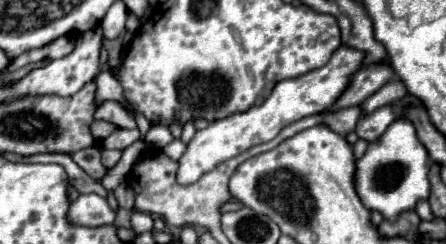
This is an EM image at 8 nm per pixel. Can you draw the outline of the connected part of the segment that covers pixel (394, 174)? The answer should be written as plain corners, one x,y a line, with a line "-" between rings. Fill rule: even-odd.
398,115
376,141
368,143
366,153
356,159
356,193
366,209
380,211
384,219
396,221
400,213
414,211
418,201
428,199
428,169
430,157
426,147
416,137
414,125
404,115

